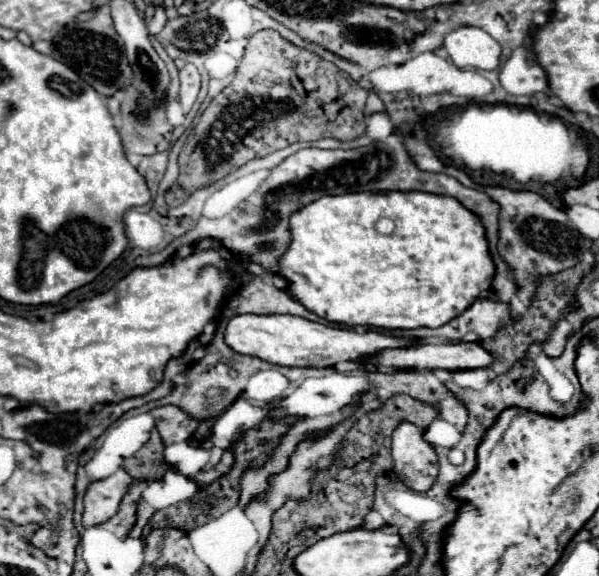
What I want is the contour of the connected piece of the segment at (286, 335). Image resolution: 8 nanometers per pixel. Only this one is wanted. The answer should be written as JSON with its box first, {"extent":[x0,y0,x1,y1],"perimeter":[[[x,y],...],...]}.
{"extent":[225,314,413,368],"perimeter":[[[237,314],[227,322],[225,342],[235,352],[245,356],[255,356],[279,366],[309,366],[309,368],[329,368],[345,360],[361,360],[373,356],[385,348],[401,348],[413,344],[413,340],[385,336],[373,330],[341,330],[319,322],[311,322],[299,316],[257,316],[257,314]]]}

